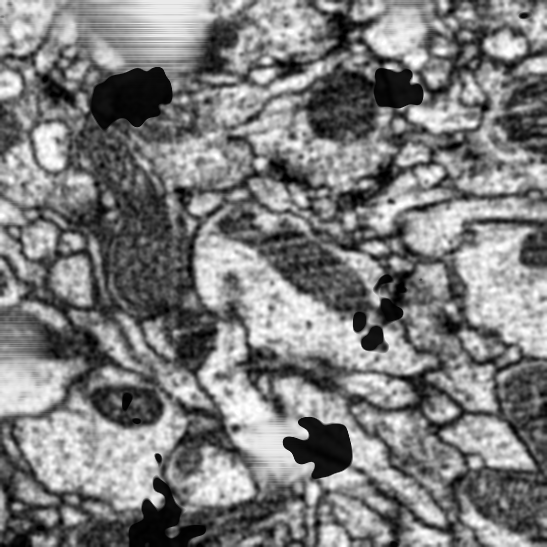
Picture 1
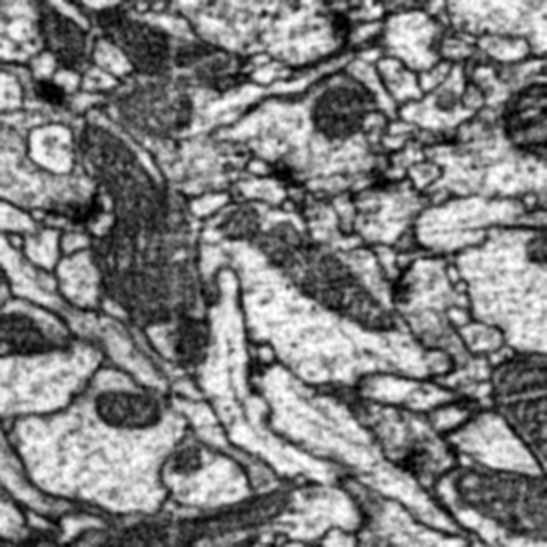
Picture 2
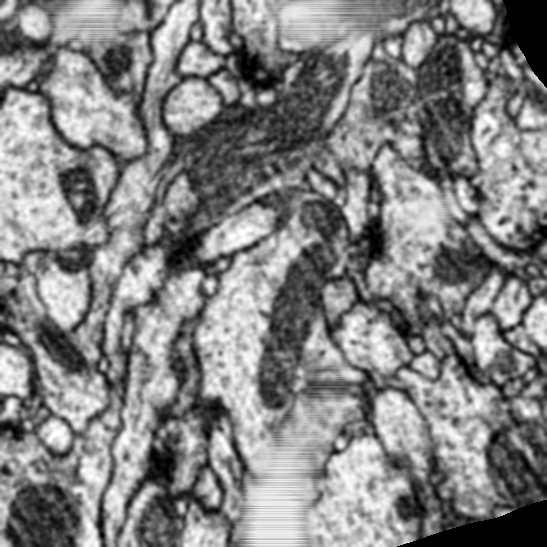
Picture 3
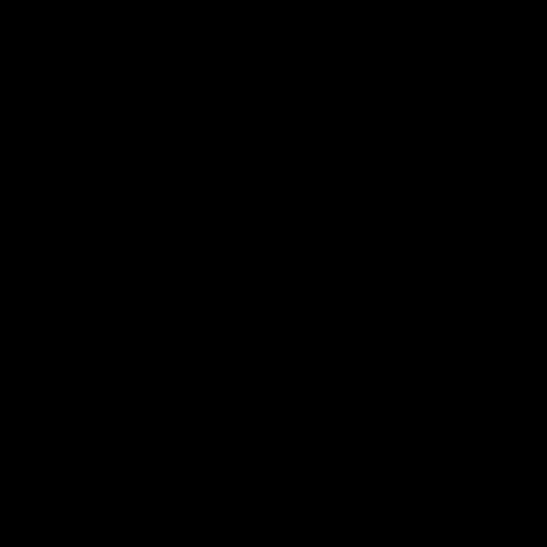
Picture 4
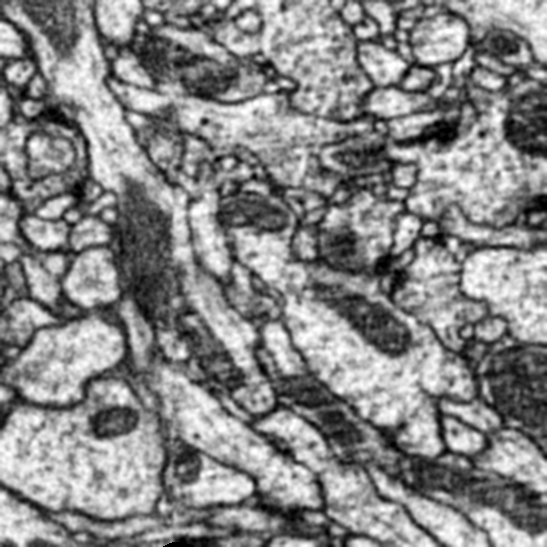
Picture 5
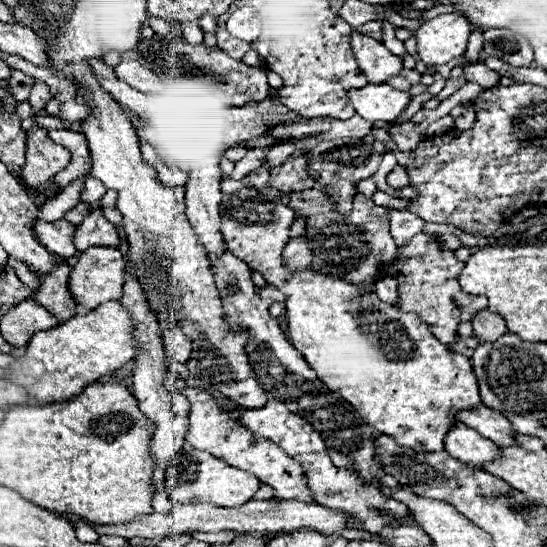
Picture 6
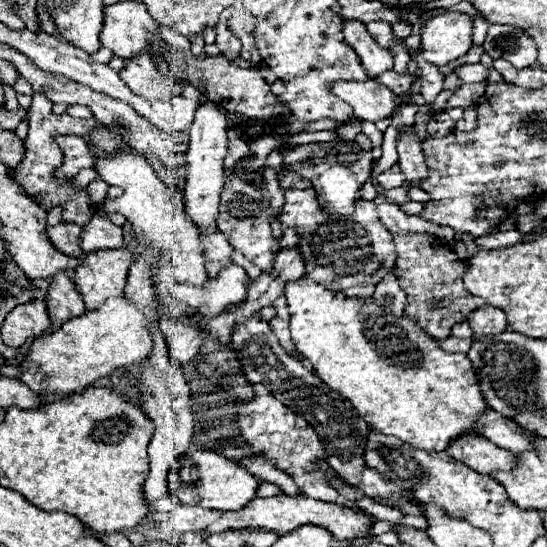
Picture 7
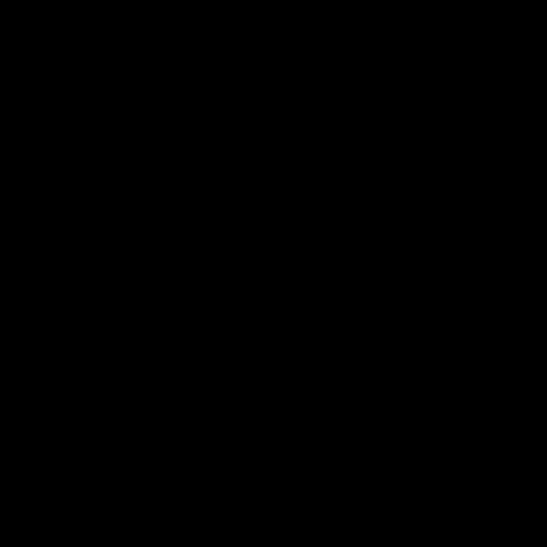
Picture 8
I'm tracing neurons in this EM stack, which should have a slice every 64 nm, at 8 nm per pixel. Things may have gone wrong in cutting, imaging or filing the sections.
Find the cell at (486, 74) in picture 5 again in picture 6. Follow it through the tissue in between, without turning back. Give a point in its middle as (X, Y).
(478, 73)

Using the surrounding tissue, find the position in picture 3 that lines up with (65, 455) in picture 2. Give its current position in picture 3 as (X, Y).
(20, 154)

